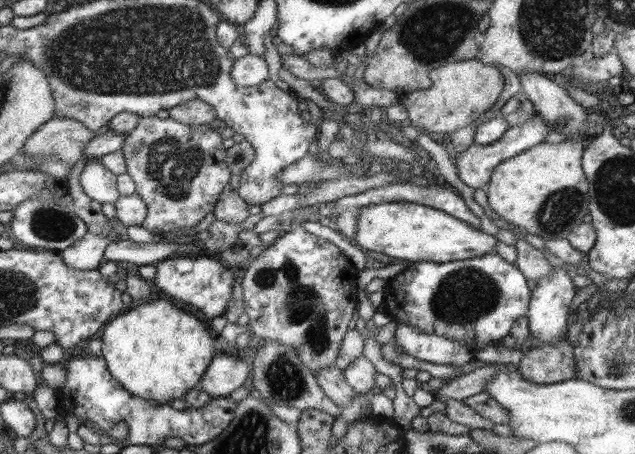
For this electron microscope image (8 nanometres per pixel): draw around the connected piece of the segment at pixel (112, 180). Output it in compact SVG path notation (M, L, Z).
M89 158L80 175L80 185L84 193L104 203L115 203L122 196L118 188L118 176L108 171L99 158Z

